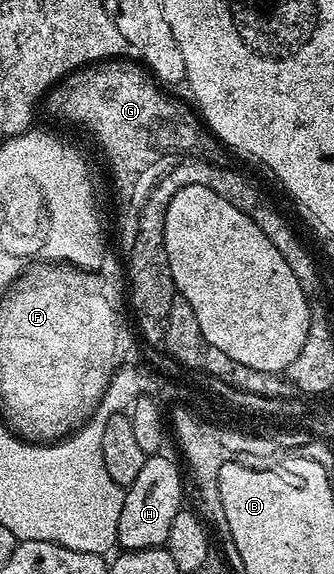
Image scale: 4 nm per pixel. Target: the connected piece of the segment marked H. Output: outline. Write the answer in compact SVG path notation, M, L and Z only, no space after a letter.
M167 455L147 456L140 475L125 486L120 511L120 527L117 544L123 550L156 549L165 546L172 519L184 508L182 501L182 473L178 465Z

